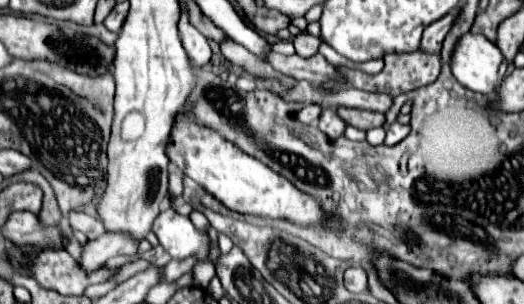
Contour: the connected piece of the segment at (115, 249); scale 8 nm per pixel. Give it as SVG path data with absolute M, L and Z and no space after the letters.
M106 232L100 238L86 242L78 264L82 270L94 272L94 270L102 268L112 256L136 254L136 252L138 252L138 244L130 236L126 236L126 234L118 236L116 232Z

